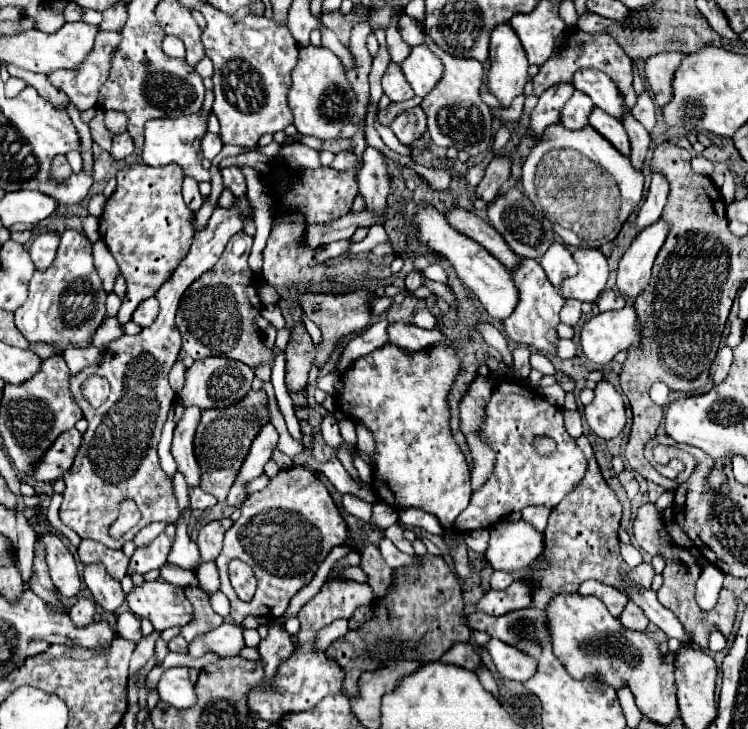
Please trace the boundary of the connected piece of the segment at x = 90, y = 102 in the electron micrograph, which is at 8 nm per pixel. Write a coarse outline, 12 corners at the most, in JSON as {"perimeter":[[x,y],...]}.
{"perimeter":[[98,33],[78,69],[48,73],[48,81],[82,113],[98,103],[120,33]]}

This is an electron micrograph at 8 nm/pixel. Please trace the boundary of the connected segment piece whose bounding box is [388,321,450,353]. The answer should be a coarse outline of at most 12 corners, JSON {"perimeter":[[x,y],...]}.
{"perimeter":[[402,323],[388,329],[390,343],[406,353],[434,345],[448,337],[438,329]]}

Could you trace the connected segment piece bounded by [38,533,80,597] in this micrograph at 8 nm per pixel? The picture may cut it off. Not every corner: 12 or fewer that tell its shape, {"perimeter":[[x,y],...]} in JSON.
{"perimeter":[[54,533],[38,535],[58,593],[74,597],[80,577],[72,553]]}

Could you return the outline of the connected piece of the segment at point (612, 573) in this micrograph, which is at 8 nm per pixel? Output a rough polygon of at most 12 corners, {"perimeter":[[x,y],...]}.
{"perimeter":[[588,469],[550,513],[534,605],[576,593],[586,579],[618,583],[622,569],[650,587],[654,567],[620,557],[622,505],[600,473]]}

